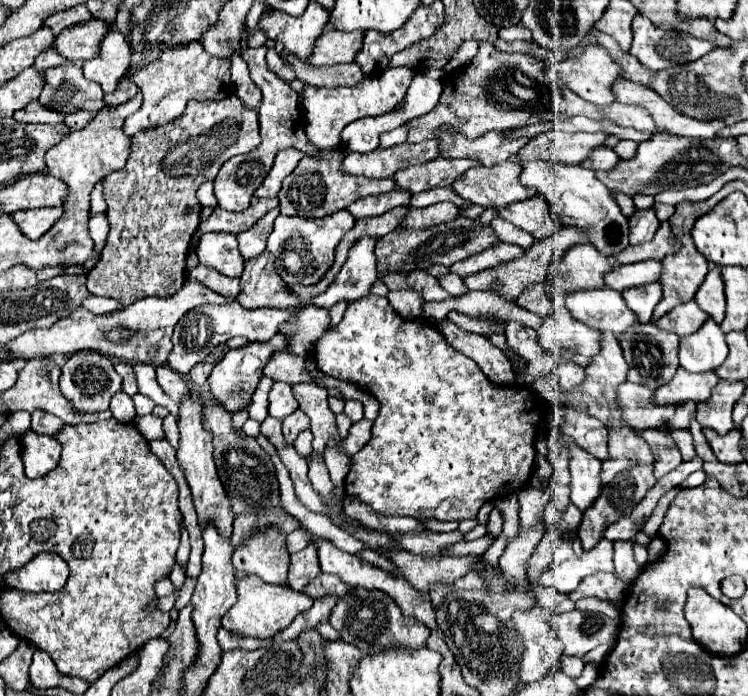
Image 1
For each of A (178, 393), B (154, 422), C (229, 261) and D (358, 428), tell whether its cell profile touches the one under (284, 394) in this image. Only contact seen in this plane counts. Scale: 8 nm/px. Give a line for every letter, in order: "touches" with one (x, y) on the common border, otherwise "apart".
A: apart
B: apart
C: apart
D: apart

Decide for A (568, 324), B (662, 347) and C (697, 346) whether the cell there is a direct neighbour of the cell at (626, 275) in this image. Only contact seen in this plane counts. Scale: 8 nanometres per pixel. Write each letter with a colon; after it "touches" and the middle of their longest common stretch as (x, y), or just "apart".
A: apart
B: apart
C: apart

